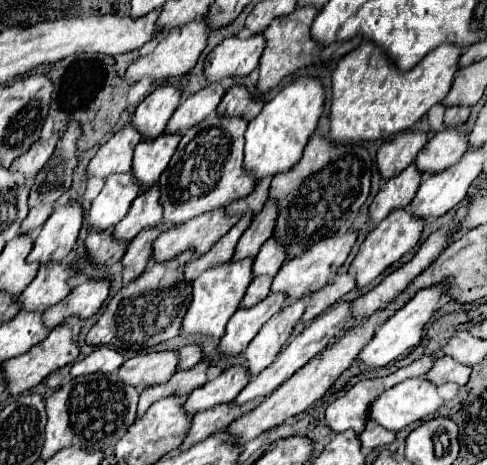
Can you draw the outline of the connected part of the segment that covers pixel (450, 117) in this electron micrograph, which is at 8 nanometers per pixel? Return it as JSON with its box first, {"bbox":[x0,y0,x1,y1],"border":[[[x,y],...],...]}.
{"bbox":[445,106,471,128],"border":[[[461,106],[447,108],[445,110],[445,128],[459,128],[459,126],[463,126],[467,122],[467,118],[469,118],[469,112],[471,112],[471,108],[461,108]]]}

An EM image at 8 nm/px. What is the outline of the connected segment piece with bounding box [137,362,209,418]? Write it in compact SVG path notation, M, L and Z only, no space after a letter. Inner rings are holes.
M199 362L199 366L193 366L191 370L185 372L175 372L173 378L165 384L157 384L153 388L145 388L139 396L139 404L137 404L137 418L141 418L149 406L161 398L167 396L187 396L191 394L191 390L195 390L197 386L203 386L207 382L207 368L209 362Z

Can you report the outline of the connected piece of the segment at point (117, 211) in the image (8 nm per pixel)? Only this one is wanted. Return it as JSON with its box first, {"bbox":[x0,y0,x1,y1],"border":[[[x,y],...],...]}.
{"bbox":[89,174,139,232],"border":[[[113,174],[111,178],[107,178],[103,190],[91,202],[91,208],[89,208],[89,230],[99,230],[101,232],[101,230],[109,230],[117,222],[121,222],[125,218],[131,202],[137,196],[139,196],[139,186],[135,186],[131,174]]]}

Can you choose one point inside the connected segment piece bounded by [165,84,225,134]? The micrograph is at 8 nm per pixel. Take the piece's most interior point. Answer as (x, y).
(196, 108)

